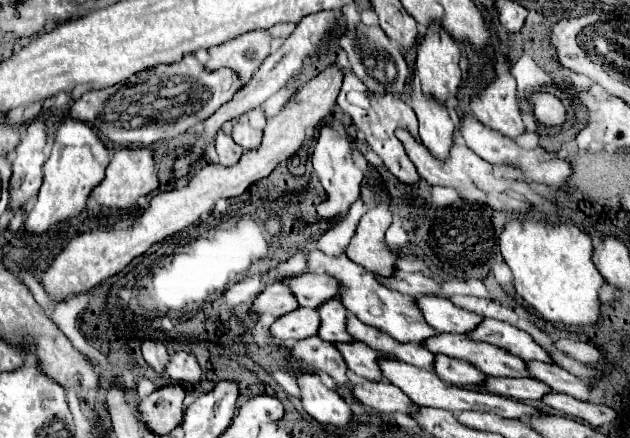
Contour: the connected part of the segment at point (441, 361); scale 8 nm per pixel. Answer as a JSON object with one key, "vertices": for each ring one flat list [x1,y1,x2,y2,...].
{"vertices":[[436,354,436,364,432,366,432,370,440,380,454,386,478,386,486,378,486,374,482,374,472,364,444,354]]}

